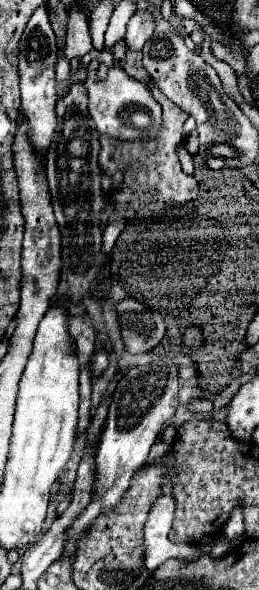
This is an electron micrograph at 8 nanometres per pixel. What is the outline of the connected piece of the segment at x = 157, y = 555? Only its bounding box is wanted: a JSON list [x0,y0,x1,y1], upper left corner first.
[145,473,203,573]

